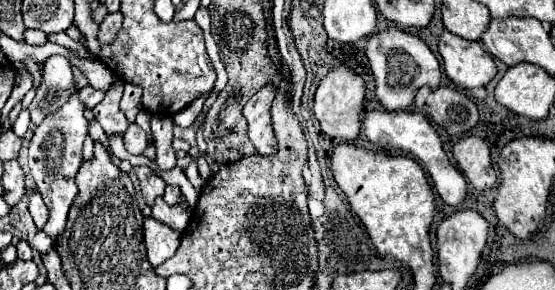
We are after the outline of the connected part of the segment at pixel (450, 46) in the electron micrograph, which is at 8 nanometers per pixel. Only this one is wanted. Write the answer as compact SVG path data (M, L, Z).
M444 31L438 51L448 79L458 89L484 87L496 75L494 59L476 41L466 41L450 31Z

